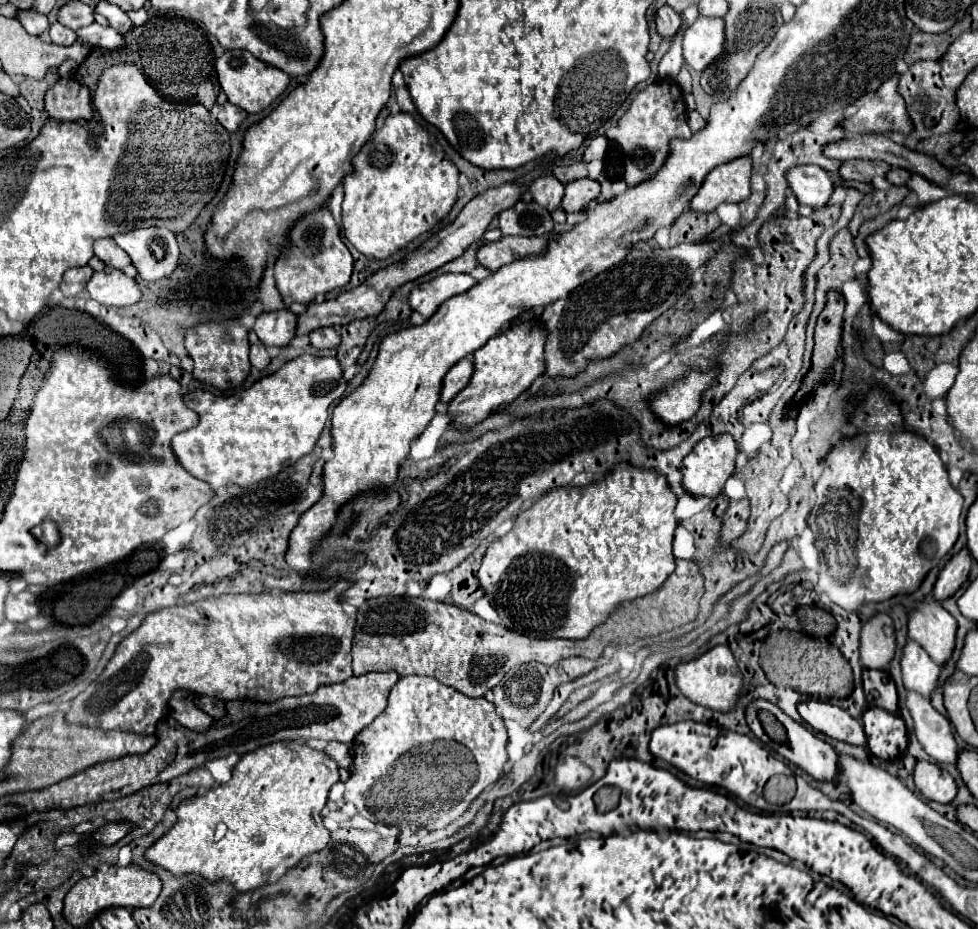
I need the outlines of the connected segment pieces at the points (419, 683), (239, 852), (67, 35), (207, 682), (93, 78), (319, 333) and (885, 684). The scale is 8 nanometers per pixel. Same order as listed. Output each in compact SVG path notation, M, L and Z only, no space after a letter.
M409 675L409 677L401 677L391 693L389 693L389 703L387 703L387 709L377 717L373 719L373 723L369 723L369 727L365 727L365 731L361 731L355 741L353 741L353 751L355 751L355 773L349 777L349 779L367 779L367 795L371 793L379 793L381 795L381 801L383 801L383 807L401 807L401 817L407 817L407 819L415 819L419 811L411 811L411 809L403 809L403 807L433 807L433 829L429 831L435 831L437 829L443 829L447 827L451 821L455 821L457 817L461 817L467 807L471 805L471 801L481 793L485 791L489 785L493 785L501 775L503 775L503 767L505 763L509 761L507 759L507 729L503 725L503 719L497 715L495 711L495 705L489 703L485 697L467 697L467 695L461 695L455 687L449 687L449 685L443 685L439 683L437 679L433 677L417 677L417 675Z
M269 743L259 747L253 753L247 753L239 759L233 769L231 781L209 789L203 797L191 797L179 805L177 823L147 851L145 859L153 865L159 865L173 875L195 873L215 881L229 881L235 891L253 891L261 885L279 881L289 869L293 869L303 857L321 851L329 843L329 831L321 821L321 809L327 803L329 789L339 781L337 763L327 757L323 751L311 749L307 743Z
M49 29L49 35L51 35L51 41L55 45L71 45L77 39L77 35L69 29L63 29L63 31L61 29Z
M337 581L335 587L325 591L325 593L279 593L279 595L271 595L271 593L261 593L261 595L227 593L227 595L205 597L205 599L195 601L191 605L185 605L185 607L165 607L165 609L153 611L143 619L143 623L133 633L129 633L129 637L125 637L119 643L119 647L115 649L113 657L105 665L103 673L95 679L95 683L91 683L85 691L81 691L71 701L71 707L65 713L65 721L67 723L85 723L87 727L101 727L105 731L119 729L119 731L133 731L133 733L155 733L155 725L165 715L165 711L169 709L169 699L171 699L175 689L193 691L197 695L209 695L209 697L223 699L223 701L249 699L249 701L269 703L269 701L277 701L283 697L299 697L299 695L313 693L313 691L317 691L319 685L341 683L353 675L353 671L351 671L351 641L353 641L353 629L355 629L355 617L357 617L357 607L339 599L341 593L345 591L345 587L349 587L347 581Z
M151 17L145 25L135 27L129 35L125 35L127 47L121 51L107 51L107 49L91 49L89 57L77 67L77 81L95 91L101 71L117 65L117 63L133 63L155 91L173 101L173 103L201 103L211 109L221 93L221 85L215 75L215 55L211 43L203 29L193 21L181 17Z
M329 327L329 329L317 329L309 333L309 343L315 349L335 349L339 345L341 337L337 333L337 329Z
M865 669L863 671L863 689L867 695L867 703L871 707L879 707L889 713L897 711L897 687L893 679L889 679L887 671Z

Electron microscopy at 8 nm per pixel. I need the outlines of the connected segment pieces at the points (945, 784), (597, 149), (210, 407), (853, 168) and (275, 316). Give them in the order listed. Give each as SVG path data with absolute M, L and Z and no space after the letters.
M919 761L915 765L913 777L915 777L917 791L929 801L951 803L957 795L955 779L947 771L943 771L941 767L937 767L929 761Z
M605 135L595 137L595 139L589 143L589 147L587 147L585 155L583 155L583 161L602 160L603 157L605 157L605 153L607 153L607 143L609 143L609 139L607 139Z
M301 355L287 361L277 373L263 377L255 385L236 395L215 395L205 389L195 389L184 396L184 402L193 411L199 413L199 423L189 431L177 433L173 437L173 451L179 463L197 479L207 481L213 489L223 485L253 485L263 479L271 479L285 467L293 465L299 457L309 455L315 449L315 443L325 427L327 409L333 401L341 399L347 381L337 357L317 357Z
M851 159L841 165L841 177L847 181L873 181L875 177L885 177L889 169L891 165L883 161Z
M281 309L281 311L261 313L255 321L253 331L257 333L259 341L265 347L269 345L285 347L295 337L295 327L297 327L297 317L289 309Z

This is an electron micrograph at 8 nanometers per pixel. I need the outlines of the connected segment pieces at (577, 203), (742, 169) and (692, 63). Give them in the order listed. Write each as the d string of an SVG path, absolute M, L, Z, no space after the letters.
M577 179L577 181L571 181L571 183L565 185L565 197L563 197L561 207L567 213L581 211L593 199L599 197L599 191L601 191L601 185L597 181L593 181L593 179Z
M751 155L737 157L733 163L715 167L697 195L691 199L695 211L715 211L721 203L741 203L751 195Z
M699 15L683 37L683 59L695 71L703 71L725 51L725 21Z

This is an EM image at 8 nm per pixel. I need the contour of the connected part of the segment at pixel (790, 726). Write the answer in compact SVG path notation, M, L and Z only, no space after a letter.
M761 701L761 711L769 711L769 713L773 713L773 715L783 723L783 727L787 729L787 737L789 737L789 741L787 741L785 745L773 743L773 741L765 735L765 731L763 731L763 727L761 727L759 721L747 721L749 727L751 727L751 731L753 731L753 733L755 733L765 745L769 745L775 753L779 753L779 755L785 757L789 763L797 765L799 769L803 769L805 773L809 773L809 775L811 775L813 779L817 779L817 781L833 781L833 783L839 781L839 777L841 777L841 773L839 773L839 753L837 753L827 741L815 737L807 727L803 727L801 723L793 721L791 717L787 717L777 705L773 705L773 703L769 703L769 701Z

